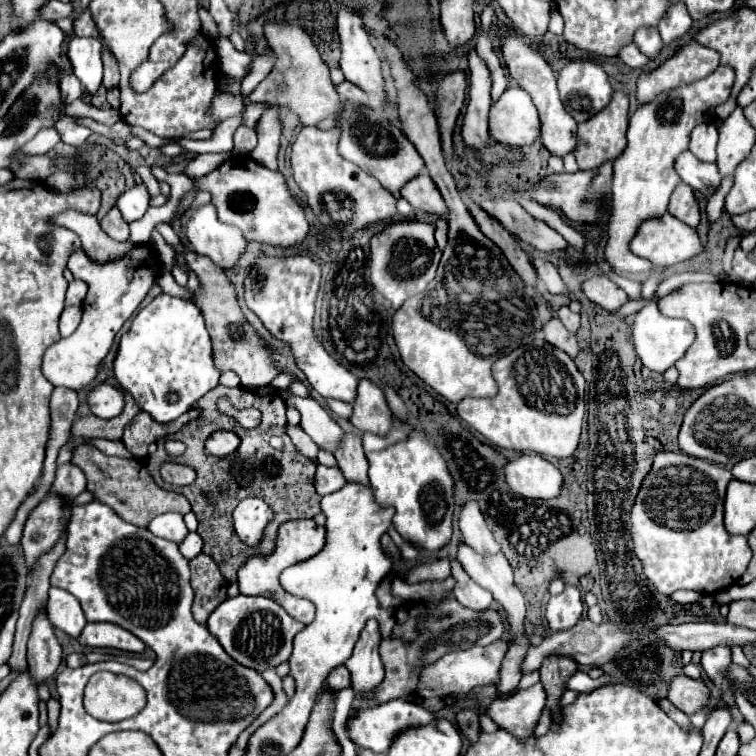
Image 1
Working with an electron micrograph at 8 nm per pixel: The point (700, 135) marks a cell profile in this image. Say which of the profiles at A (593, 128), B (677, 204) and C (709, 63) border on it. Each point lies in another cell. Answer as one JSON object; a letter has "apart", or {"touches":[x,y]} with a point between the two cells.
{"A":"apart","B":"apart","C":"apart"}

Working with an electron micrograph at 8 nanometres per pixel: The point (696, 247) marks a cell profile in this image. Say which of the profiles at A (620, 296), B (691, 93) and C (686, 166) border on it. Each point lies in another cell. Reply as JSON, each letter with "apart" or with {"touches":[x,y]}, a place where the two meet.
{"A":"apart","B":{"touches":[634,236]},"C":"apart"}

